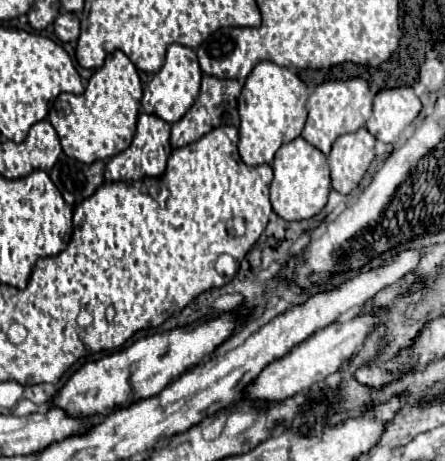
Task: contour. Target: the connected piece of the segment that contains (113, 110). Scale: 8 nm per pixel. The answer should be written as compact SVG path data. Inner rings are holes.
M121 51L107 55L105 65L93 73L85 93L61 93L51 109L49 121L55 127L63 153L81 163L109 159L129 147L141 109L141 79L135 65Z

